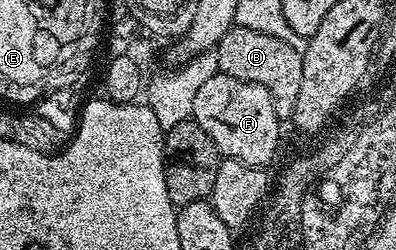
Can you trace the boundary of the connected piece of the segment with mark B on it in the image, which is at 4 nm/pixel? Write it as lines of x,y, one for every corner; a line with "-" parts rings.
232,27
223,34
215,49
217,54
217,70
227,74
231,78
239,78
243,82
255,82
271,94
271,102
275,106
275,114
283,122
288,121
288,114
295,107
295,98
299,98
299,81
303,78
303,65
299,62
300,54
291,50
287,42
280,38
271,38
271,34
259,34
259,30
247,30
246,28

